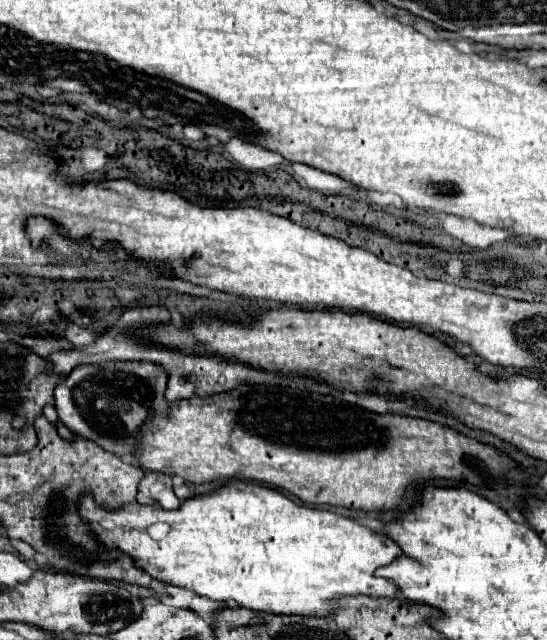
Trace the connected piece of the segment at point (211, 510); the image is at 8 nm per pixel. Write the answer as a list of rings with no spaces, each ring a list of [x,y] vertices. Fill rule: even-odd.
[[[230,481],[226,487],[210,495],[184,501],[176,511],[132,505],[132,509],[108,513],[106,509],[96,509],[96,505],[92,505],[92,497],[84,497],[80,513],[88,517],[88,523],[96,529],[96,537],[100,537],[100,541],[108,541],[108,545],[116,545],[116,549],[132,553],[132,557],[136,557],[136,565],[148,571],[154,579],[190,589],[196,595],[214,601],[232,599],[240,607],[254,611],[326,617],[338,609],[338,601],[342,597],[400,597],[400,589],[394,581],[376,575],[378,567],[390,565],[394,559],[404,555],[388,535],[372,531],[370,527],[332,511],[296,505],[276,489],[248,481]],[[152,525],[156,525],[156,539],[150,535]]]

